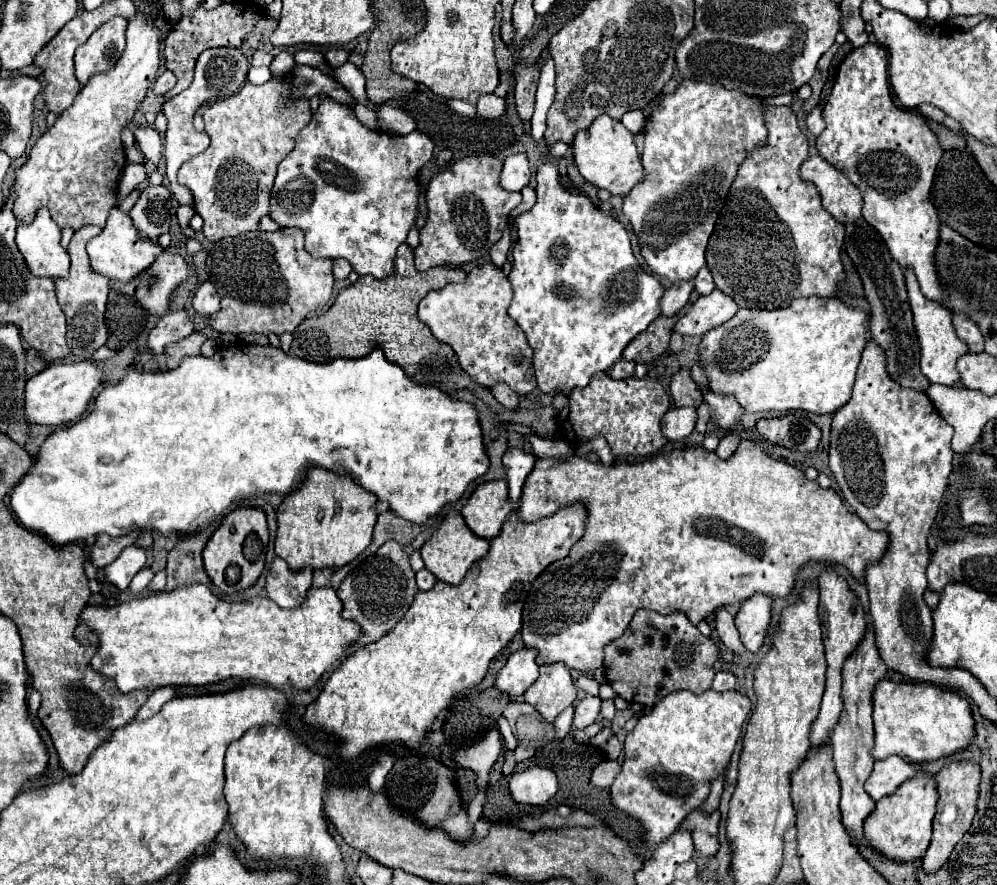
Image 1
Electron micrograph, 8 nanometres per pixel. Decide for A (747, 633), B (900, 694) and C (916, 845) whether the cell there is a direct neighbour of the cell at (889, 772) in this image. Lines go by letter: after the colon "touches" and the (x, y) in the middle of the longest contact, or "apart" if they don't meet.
A: apart
B: touches (901, 757)
C: touches (899, 786)

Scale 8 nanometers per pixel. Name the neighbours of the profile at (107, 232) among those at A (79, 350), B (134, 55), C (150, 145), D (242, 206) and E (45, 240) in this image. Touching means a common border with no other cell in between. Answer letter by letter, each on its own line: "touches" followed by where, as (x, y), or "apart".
A: touches (89, 260)
B: touches (107, 216)
C: apart
D: apart
E: apart

